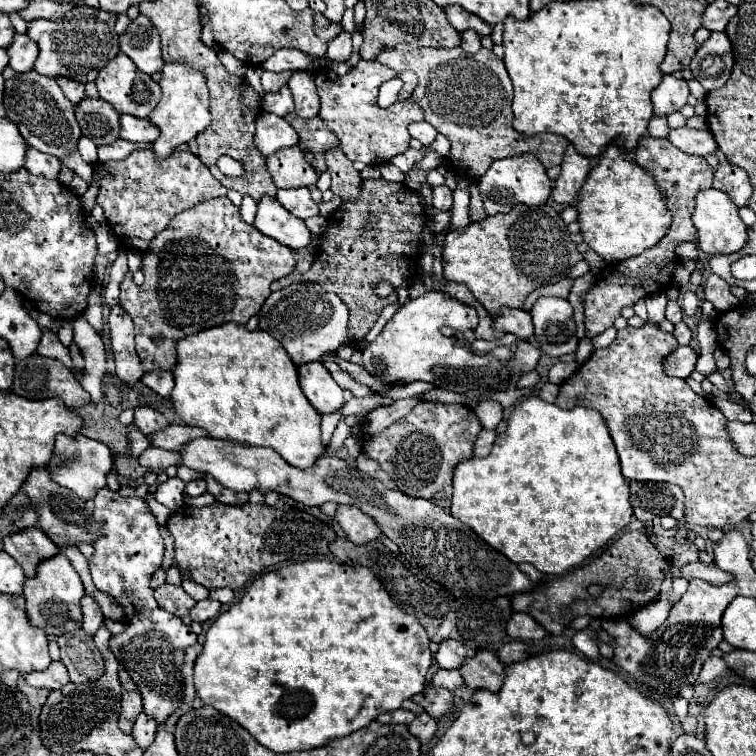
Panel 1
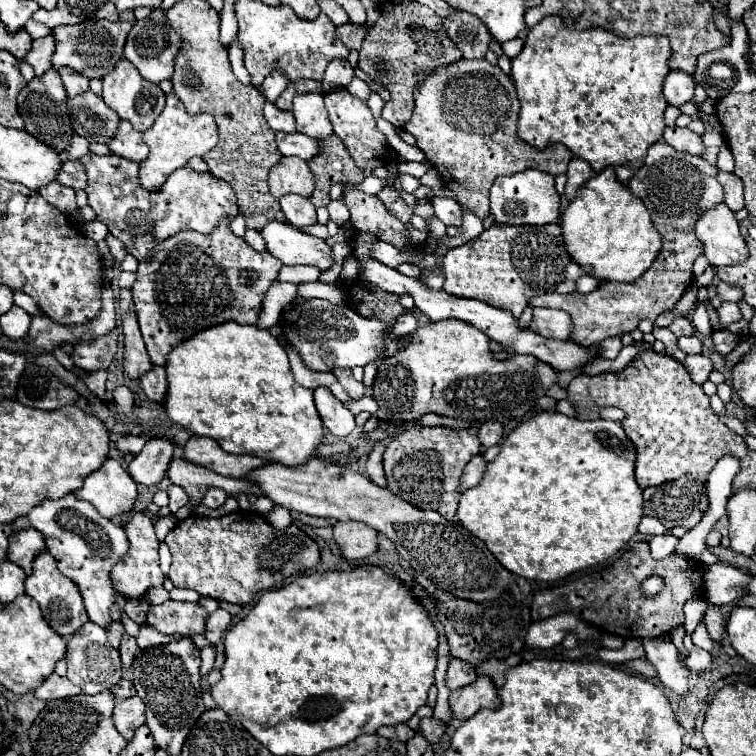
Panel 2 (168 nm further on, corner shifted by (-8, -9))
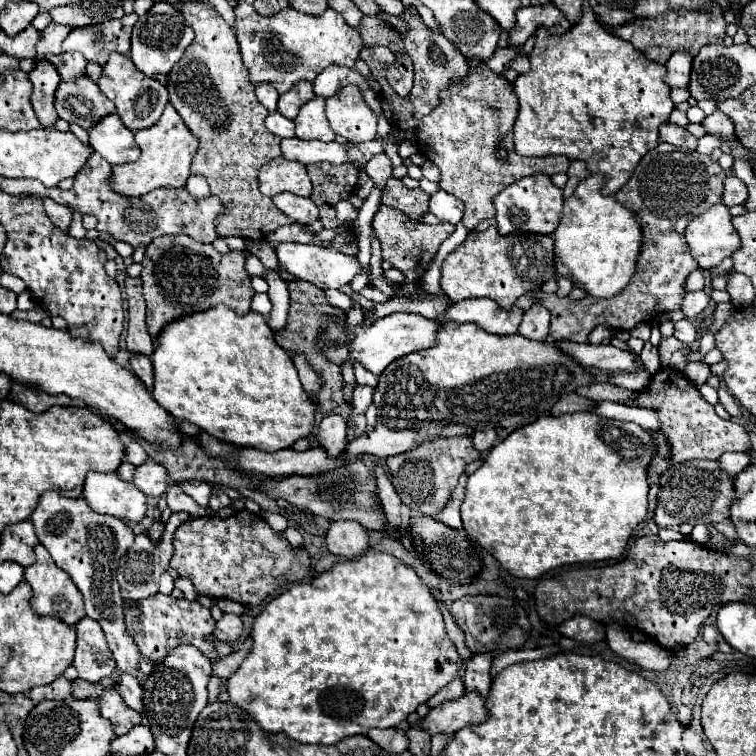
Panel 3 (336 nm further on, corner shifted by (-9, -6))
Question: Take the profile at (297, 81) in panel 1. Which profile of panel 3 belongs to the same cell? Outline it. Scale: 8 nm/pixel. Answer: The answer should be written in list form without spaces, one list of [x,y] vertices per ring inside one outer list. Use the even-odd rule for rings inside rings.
[[[314,97],[312,101],[308,101],[300,109],[294,123],[296,123],[296,137],[298,139],[334,141],[334,131],[330,129],[326,115],[324,115],[324,99],[322,97]]]

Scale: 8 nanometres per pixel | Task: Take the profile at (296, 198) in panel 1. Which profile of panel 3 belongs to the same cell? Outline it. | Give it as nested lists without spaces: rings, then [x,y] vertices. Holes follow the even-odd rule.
[[[280,193],[272,197],[272,201],[284,215],[288,215],[292,221],[298,221],[302,225],[308,225],[318,219],[318,207],[314,205],[312,199],[298,197],[294,193]]]

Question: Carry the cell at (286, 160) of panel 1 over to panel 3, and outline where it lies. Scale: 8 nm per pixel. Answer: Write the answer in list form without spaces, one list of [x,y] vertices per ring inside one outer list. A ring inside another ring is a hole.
[[[276,157],[262,165],[258,173],[258,183],[262,195],[266,197],[274,197],[284,191],[290,191],[300,197],[308,197],[312,193],[312,183],[308,179],[306,167],[284,157]]]

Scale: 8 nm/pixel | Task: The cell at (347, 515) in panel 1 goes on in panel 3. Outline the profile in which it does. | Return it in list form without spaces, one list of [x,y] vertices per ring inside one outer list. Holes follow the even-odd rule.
[[[334,521],[326,533],[330,553],[352,559],[368,549],[368,531],[356,521]]]

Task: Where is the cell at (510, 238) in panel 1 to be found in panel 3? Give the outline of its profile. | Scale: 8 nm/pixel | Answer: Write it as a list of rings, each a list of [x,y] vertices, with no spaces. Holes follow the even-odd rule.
[[[490,227],[482,233],[472,231],[468,233],[468,239],[444,259],[440,271],[440,287],[452,303],[472,297],[488,297],[502,309],[508,309],[520,295],[538,291],[544,281],[556,277],[554,239],[550,235],[532,233],[512,233],[504,237],[496,227]]]

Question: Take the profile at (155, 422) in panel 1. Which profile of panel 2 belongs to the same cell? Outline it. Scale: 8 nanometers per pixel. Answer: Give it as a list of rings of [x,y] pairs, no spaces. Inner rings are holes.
[[[151,438],[129,464],[129,474],[139,484],[159,484],[173,458],[173,442],[167,438]]]

